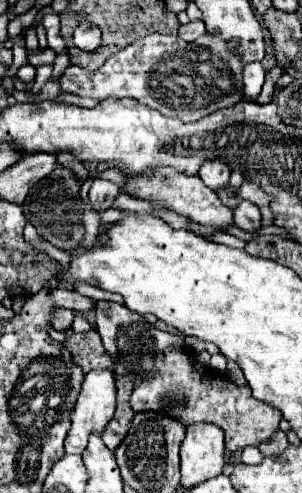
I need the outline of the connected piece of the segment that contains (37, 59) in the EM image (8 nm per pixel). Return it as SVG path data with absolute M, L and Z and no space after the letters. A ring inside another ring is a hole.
M46 49L40 52L30 52L28 53L28 60L30 64L34 67L38 67L40 65L53 65L56 54L51 49Z

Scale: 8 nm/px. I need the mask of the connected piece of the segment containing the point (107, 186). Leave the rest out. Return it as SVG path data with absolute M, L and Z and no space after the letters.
M95 178L91 184L91 190L89 190L89 200L95 210L107 210L117 194L119 194L119 188L113 182Z

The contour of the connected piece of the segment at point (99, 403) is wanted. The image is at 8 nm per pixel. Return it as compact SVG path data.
M91 370L85 374L81 394L71 412L71 430L65 438L65 454L81 454L91 432L103 432L115 412L115 374L111 370Z

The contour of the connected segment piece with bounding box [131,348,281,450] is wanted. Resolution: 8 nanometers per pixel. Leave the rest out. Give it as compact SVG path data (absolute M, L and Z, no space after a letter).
M169 348L165 352L165 360L157 362L155 376L151 380L141 382L131 394L133 412L143 410L161 410L169 416L177 416L185 426L193 422L215 422L225 432L227 450L243 450L245 446L259 446L259 442L269 440L271 434L279 428L281 412L271 404L253 398L247 386L233 384L227 376L217 374L211 368L201 366L195 354L189 350Z

